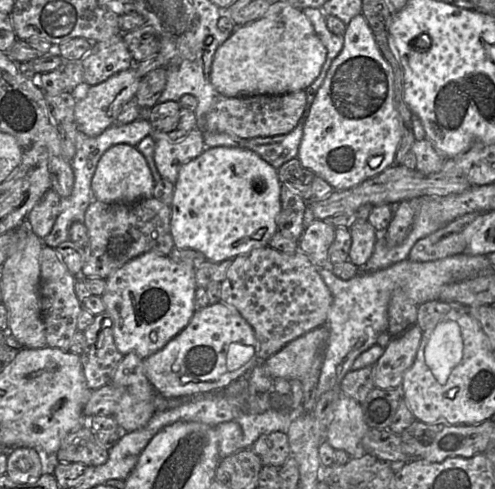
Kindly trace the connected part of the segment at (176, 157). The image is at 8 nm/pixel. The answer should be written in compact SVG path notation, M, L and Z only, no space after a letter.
M199 127L178 139L170 139L166 133L154 130L151 136L155 141L154 161L157 170L161 178L173 184L180 167L198 157L206 148L203 132Z

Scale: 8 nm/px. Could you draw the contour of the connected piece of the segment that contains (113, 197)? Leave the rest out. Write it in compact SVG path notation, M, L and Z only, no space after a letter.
M117 144L101 156L92 178L93 199L106 203L132 203L153 196L155 181L144 156L134 146Z

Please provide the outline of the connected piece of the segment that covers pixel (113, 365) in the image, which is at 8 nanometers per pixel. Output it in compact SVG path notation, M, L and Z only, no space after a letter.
M103 312L96 315L93 323L83 332L86 346L80 358L87 386L91 390L110 383L124 357L115 345L113 327L112 316Z

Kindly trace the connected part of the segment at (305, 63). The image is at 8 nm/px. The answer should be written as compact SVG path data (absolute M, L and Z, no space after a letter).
M278 1L259 19L237 26L213 57L210 81L226 97L281 95L305 90L319 76L326 47L302 9Z

